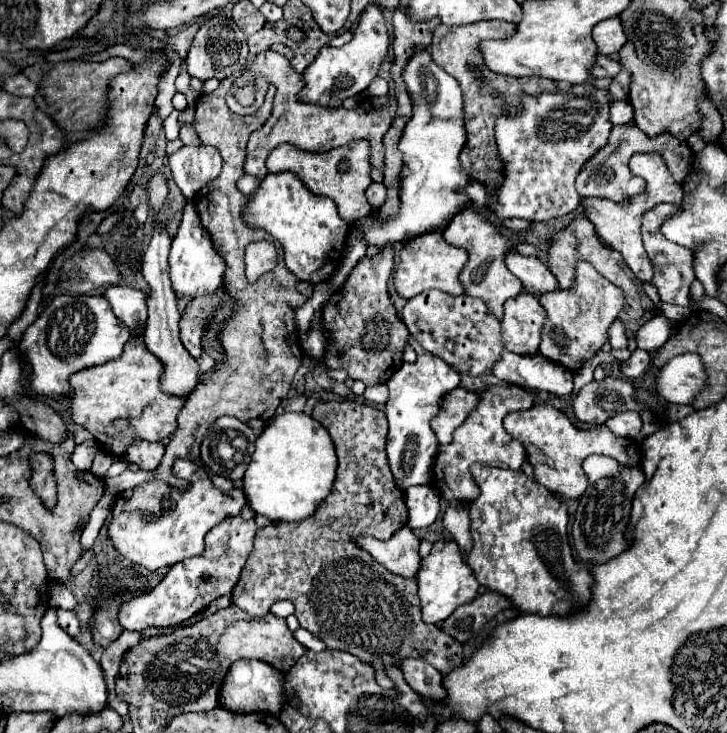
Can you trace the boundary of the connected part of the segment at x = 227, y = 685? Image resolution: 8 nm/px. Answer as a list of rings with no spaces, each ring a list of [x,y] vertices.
[[[238,660],[230,666],[224,684],[220,688],[220,704],[236,714],[252,714],[252,712],[268,712],[276,714],[284,708],[284,676],[282,672],[270,668],[270,664],[260,660]]]

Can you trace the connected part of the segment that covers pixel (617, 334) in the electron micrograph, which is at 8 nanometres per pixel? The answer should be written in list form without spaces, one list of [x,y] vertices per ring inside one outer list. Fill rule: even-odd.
[[[618,320],[610,326],[608,336],[610,336],[610,344],[614,350],[626,350],[628,348],[628,338],[624,334],[624,326]]]

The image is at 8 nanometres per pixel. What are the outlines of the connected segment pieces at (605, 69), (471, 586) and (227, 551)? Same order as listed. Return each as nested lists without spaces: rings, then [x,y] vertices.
[[[598,56],[596,66],[592,68],[592,76],[594,78],[614,78],[618,76],[618,72],[622,70],[622,66],[616,60],[610,60],[608,56]]]
[[[454,540],[434,542],[432,552],[422,560],[416,580],[418,580],[418,596],[422,604],[422,618],[424,622],[430,622],[430,624],[442,622],[456,608],[472,602],[480,590],[476,576],[472,574],[470,566],[464,562],[464,556]]]
[[[244,506],[242,512],[234,518],[226,518],[220,524],[216,524],[206,534],[206,550],[200,556],[182,560],[172,566],[172,570],[166,574],[166,578],[152,590],[152,594],[138,596],[122,606],[120,620],[126,630],[144,630],[148,626],[158,628],[174,628],[180,622],[196,616],[198,612],[204,612],[210,602],[224,594],[232,594],[238,576],[246,564],[246,558],[254,550],[254,536],[256,536],[256,514],[250,510],[250,506]]]

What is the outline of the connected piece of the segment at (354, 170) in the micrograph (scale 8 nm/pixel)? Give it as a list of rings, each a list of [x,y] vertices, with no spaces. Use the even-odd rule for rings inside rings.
[[[356,140],[354,148],[340,146],[340,148],[332,148],[328,152],[308,152],[308,150],[298,150],[292,144],[280,144],[270,152],[266,166],[272,174],[278,174],[282,170],[290,170],[290,172],[298,174],[310,192],[332,198],[338,206],[338,212],[348,222],[356,220],[356,216],[362,218],[362,216],[372,214],[370,204],[366,202],[366,196],[364,196],[366,188],[372,184],[370,144],[366,140]]]

